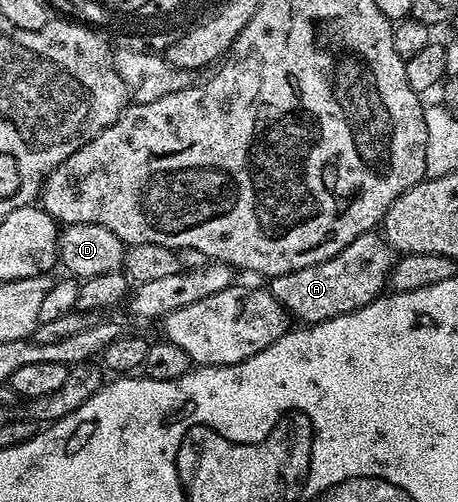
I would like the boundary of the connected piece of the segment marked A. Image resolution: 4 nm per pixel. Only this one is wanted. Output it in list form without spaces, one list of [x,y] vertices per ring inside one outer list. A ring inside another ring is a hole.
[[[378,232],[362,233],[337,255],[316,265],[301,267],[292,273],[272,277],[269,288],[272,295],[299,323],[318,323],[340,317],[375,301],[388,288],[393,250]]]

